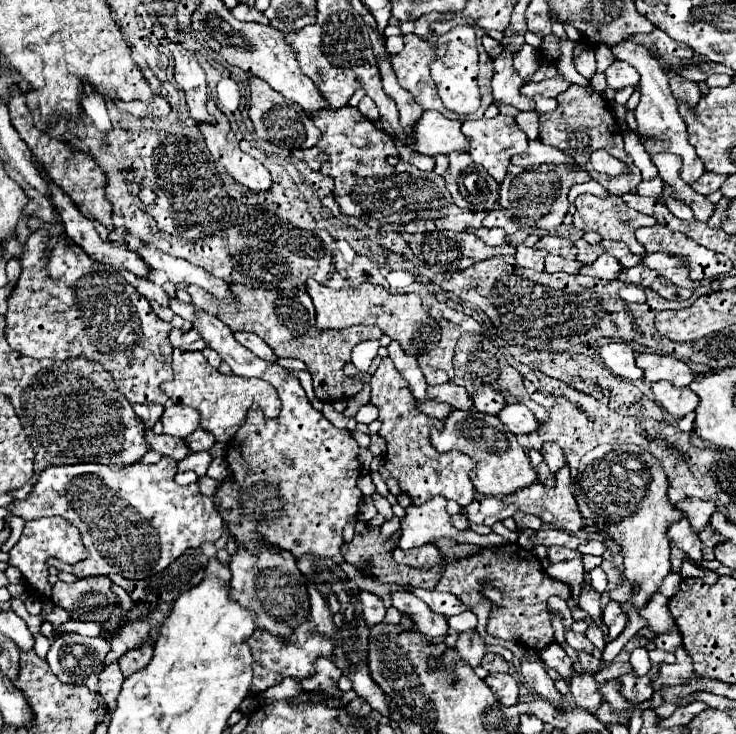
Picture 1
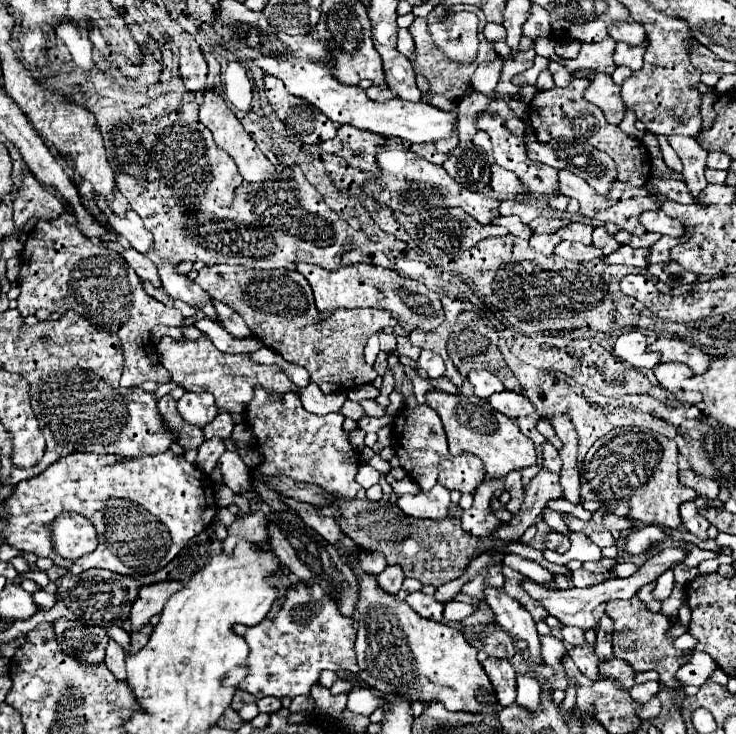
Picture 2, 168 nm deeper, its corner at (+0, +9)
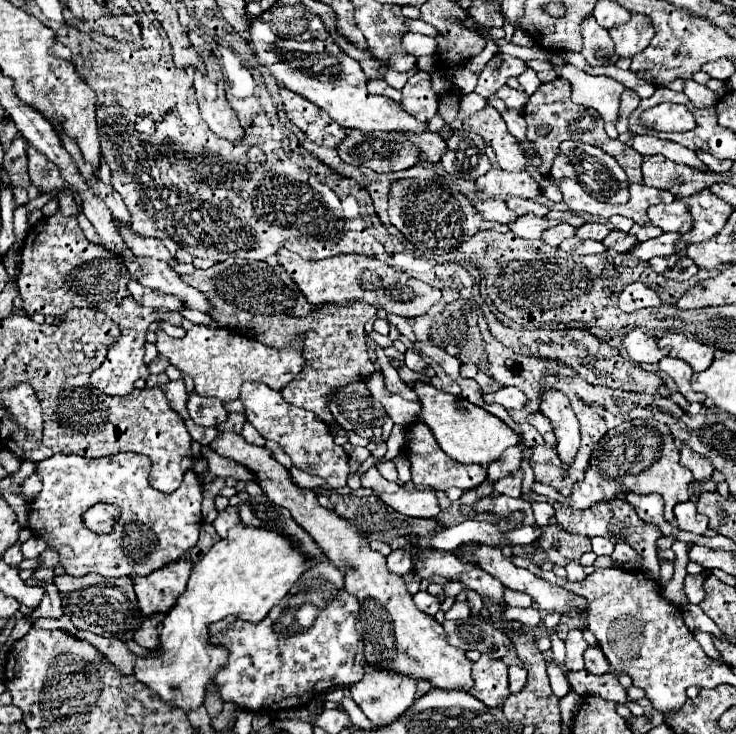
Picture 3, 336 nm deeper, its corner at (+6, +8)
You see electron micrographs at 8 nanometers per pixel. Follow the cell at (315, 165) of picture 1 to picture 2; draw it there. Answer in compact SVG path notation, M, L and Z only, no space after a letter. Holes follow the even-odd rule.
M341 125L331 141L319 143L319 149L343 157L351 167L359 171L377 173L379 169L377 169L375 153L379 145L383 145L383 137L355 129L351 125Z

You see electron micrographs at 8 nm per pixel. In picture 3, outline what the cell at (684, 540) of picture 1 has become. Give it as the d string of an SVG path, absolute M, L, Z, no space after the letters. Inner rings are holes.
M681 502L675 506L675 518L677 518L677 528L693 534L703 534L707 530L709 518L697 512L693 502Z

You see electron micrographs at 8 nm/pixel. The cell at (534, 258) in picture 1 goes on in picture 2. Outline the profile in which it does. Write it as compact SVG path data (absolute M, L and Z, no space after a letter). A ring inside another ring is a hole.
M531 235L531 239L529 239L529 245L535 249L535 251L539 251L539 253L543 253L543 255L549 255L553 249L555 249L555 245L559 245L561 243L561 239L557 237L557 235Z

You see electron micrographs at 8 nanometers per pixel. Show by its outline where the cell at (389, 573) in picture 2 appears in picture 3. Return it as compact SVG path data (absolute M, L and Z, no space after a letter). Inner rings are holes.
M393 550L389 556L387 556L387 568L393 572L393 574L399 574L399 576L405 576L411 572L411 554L409 550Z

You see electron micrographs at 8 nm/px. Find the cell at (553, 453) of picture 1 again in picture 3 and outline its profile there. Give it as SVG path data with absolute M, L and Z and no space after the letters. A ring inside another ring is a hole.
M533 412L533 414L529 414L527 420L539 430L539 434L545 438L545 442L547 442L549 446L555 446L555 434L553 434L551 422L549 422L541 412Z

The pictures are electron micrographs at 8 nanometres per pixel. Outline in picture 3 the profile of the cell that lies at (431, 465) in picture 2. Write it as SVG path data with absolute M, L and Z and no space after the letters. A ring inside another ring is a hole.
M417 422L411 426L411 430L405 436L405 456L411 462L411 474L413 474L413 484L417 490L425 490L425 488L433 488L433 490L447 490L451 486L457 486L461 490L471 490L477 488L479 484L483 484L487 480L487 470L483 466L477 464L461 464L461 462L453 462L453 458L445 456L445 452L437 446L431 430L423 424Z

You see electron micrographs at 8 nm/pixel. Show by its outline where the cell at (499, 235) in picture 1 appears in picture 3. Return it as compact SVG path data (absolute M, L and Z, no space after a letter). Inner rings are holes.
M527 214L527 216L521 216L519 220L511 222L509 224L509 230L513 230L515 234L519 234L521 238L541 238L541 234L555 226L559 222L553 222L553 220L545 220L545 218L539 218L535 214Z

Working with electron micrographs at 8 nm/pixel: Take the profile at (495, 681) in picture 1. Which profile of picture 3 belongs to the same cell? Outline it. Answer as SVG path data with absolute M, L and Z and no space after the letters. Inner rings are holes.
M485 654L473 662L473 682L473 690L469 692L489 708L501 706L511 694L507 686L507 664Z

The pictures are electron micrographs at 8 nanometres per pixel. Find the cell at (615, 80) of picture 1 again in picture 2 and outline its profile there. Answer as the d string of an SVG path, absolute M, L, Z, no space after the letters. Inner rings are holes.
M617 43L615 53L613 53L613 61L617 67L629 67L631 71L637 71L643 67L643 53L645 53L645 45L639 47L631 47L625 43Z

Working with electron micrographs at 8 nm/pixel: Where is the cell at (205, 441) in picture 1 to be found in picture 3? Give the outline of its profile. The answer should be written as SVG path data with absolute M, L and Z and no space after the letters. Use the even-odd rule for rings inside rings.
M231 414L225 424L219 424L219 430L233 430L239 434L245 422L247 422L247 418L243 414Z

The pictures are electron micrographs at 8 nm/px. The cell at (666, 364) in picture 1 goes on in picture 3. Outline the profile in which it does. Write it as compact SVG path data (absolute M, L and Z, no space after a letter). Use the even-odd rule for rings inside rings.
M669 332L663 338L659 338L659 346L671 348L669 356L675 356L675 358L689 362L695 372L703 372L705 368L709 368L709 364L713 362L713 354L715 354L713 346L685 338L679 332Z

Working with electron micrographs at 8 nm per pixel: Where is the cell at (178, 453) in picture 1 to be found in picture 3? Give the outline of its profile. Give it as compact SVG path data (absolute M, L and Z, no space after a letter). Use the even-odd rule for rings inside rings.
M183 378L179 380L169 380L165 386L163 386L163 392L167 396L167 400L171 402L171 408L175 412L179 412L181 416L187 416L187 392L185 392L185 382Z

